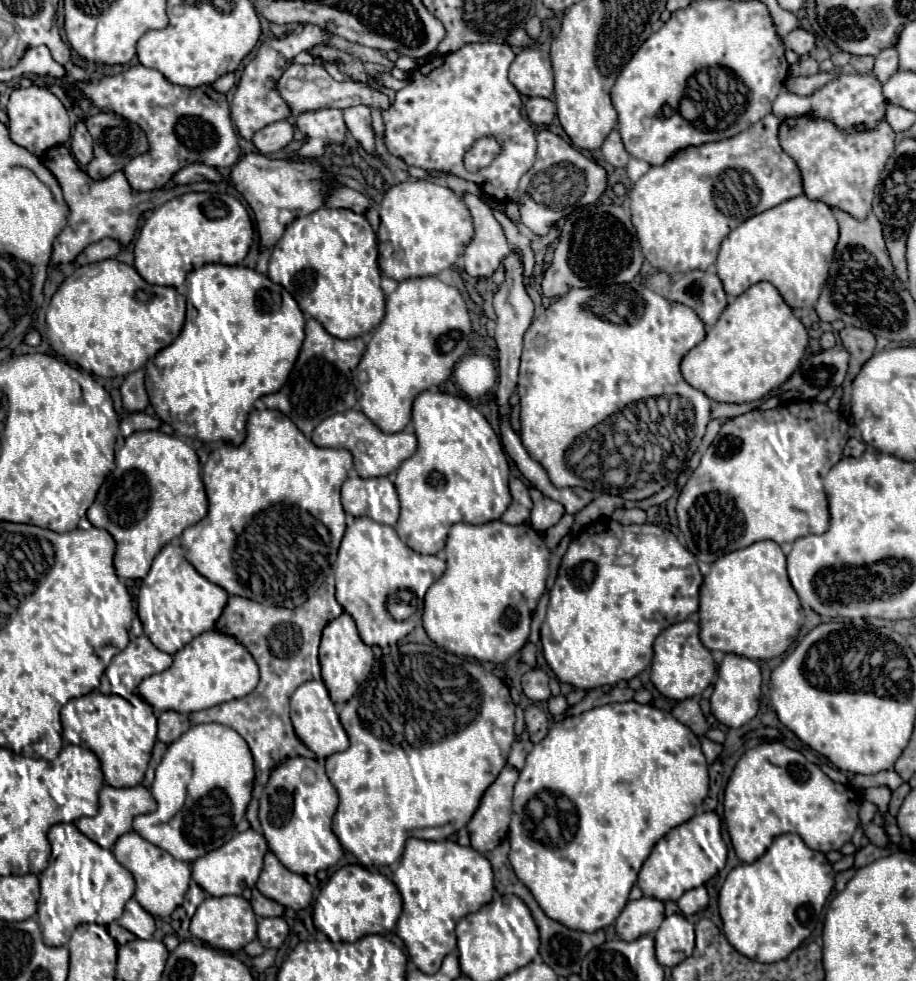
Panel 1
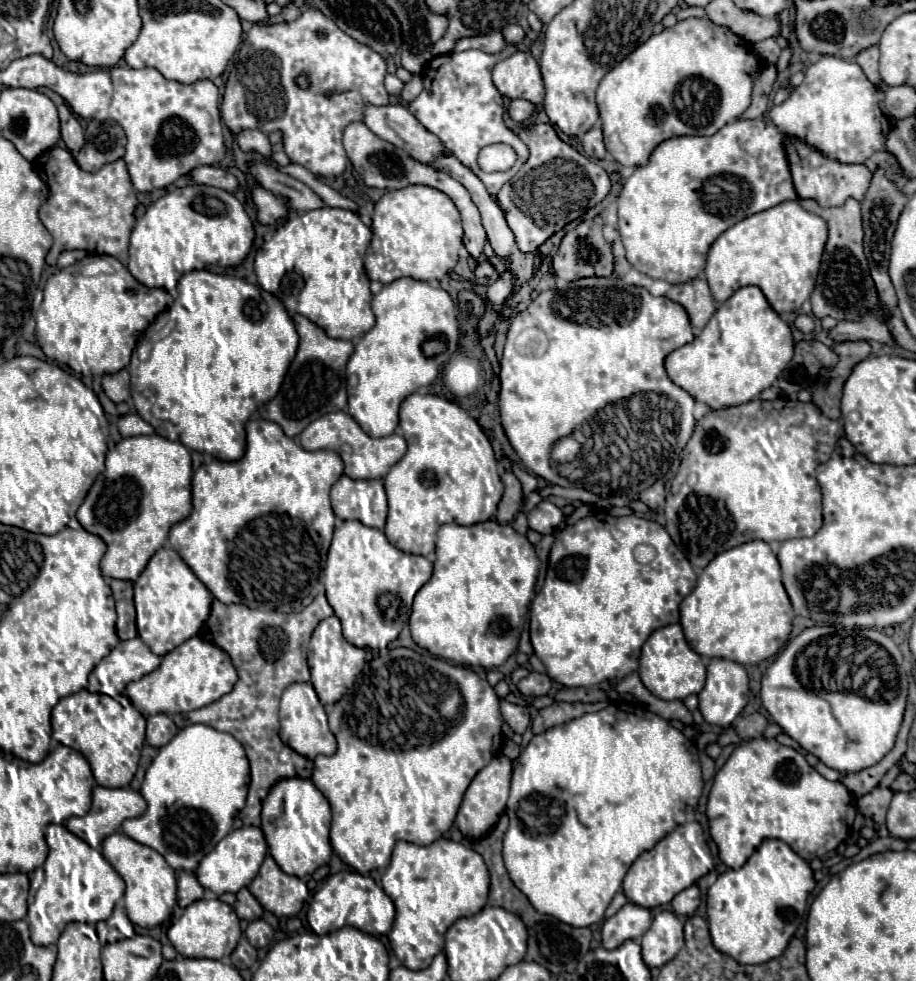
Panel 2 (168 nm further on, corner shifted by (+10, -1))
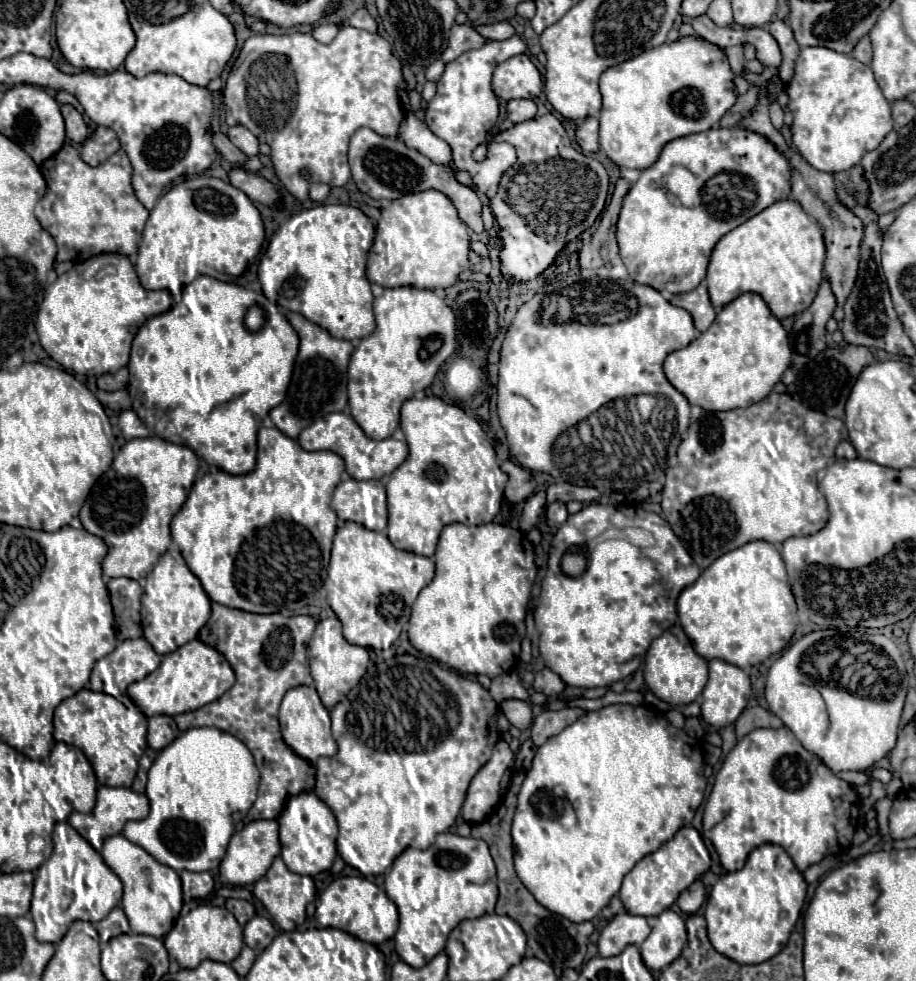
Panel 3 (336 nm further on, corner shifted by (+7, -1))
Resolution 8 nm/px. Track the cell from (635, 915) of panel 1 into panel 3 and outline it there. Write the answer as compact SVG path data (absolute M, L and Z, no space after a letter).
M619 913L615 915L609 925L599 935L599 953L603 957L619 955L627 945L641 945L651 927L645 917L631 915L631 913Z

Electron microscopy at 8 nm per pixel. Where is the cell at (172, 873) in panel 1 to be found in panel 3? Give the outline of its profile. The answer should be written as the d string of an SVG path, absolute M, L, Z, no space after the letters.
M113 835L105 839L101 855L105 863L113 869L113 873L123 881L123 911L129 919L131 933L145 933L159 939L167 935L183 907L181 879L177 871L159 863L143 847L137 847L123 835Z

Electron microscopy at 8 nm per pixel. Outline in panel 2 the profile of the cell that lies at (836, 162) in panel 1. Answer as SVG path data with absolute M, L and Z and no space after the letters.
M786 139L786 151L788 151L788 161L794 177L794 187L798 197L810 197L816 199L822 207L834 207L842 205L848 197L854 197L858 201L864 199L866 189L870 185L872 173L864 165L842 165L838 161L832 161L824 153L812 149L810 145L798 141L798 139Z

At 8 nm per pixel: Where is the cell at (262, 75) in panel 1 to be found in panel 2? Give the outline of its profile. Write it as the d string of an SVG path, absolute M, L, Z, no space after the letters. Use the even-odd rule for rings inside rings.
M310 7L296 21L278 25L254 25L246 33L246 39L234 63L234 73L226 81L220 115L232 133L238 133L242 129L258 129L262 133L282 131L284 143L292 145L292 155L288 157L294 163L310 169L310 173L314 173L316 177L336 177L344 173L348 161L342 147L344 129L354 121L362 121L368 105L380 107L390 103L390 97L384 89L384 77L386 61L380 53L346 35L320 9ZM318 31L324 31L326 37L320 39ZM298 75L308 75L308 89L302 89L296 83Z

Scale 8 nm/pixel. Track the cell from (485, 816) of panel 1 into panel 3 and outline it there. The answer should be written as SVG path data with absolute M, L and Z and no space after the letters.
M499 741L493 747L491 759L479 769L479 773L473 777L469 785L467 799L461 809L461 817L467 823L471 825L481 823L481 819L485 819L491 813L491 809L499 803L501 777L511 765L511 761L513 761L513 751L505 741Z

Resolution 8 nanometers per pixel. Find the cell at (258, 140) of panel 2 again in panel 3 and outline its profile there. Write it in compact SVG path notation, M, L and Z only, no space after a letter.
M235 125L229 129L229 139L233 145L237 145L243 153L247 153L249 157L259 155L259 139L243 125Z

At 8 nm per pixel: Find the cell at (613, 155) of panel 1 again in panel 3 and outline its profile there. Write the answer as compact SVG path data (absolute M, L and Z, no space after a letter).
M589 117L583 123L579 123L575 139L583 151L587 153L599 151L599 121L595 117Z

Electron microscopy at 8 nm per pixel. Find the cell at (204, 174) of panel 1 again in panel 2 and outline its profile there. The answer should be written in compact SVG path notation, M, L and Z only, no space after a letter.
M208 165L206 167L196 167L190 175L200 185L220 187L220 189L230 191L230 193L238 189L238 179L232 173L228 173L228 171L220 169L220 167L208 167Z

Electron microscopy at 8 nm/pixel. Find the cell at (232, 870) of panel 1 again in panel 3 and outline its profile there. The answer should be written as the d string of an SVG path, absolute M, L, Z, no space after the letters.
M253 821L231 837L227 855L217 871L217 879L225 885L253 885L271 867L273 859L279 855L279 849L279 825L275 821Z

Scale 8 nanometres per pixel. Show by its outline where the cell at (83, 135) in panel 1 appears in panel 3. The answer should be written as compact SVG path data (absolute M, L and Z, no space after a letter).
M61 105L61 113L67 125L67 139L73 143L83 143L87 139L87 125L81 117L81 113L71 105Z

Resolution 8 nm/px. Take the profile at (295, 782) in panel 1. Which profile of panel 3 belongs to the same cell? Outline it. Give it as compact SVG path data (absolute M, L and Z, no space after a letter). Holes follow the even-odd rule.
M303 791L287 799L281 815L277 817L279 823L279 841L281 841L281 857L289 871L299 875L317 875L327 871L333 865L337 855L335 839L337 839L337 821L333 819L333 811L317 799L313 791ZM335 827L335 837L333 837Z

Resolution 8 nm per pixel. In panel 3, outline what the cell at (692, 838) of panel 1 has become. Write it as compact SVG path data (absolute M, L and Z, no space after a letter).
M692 826L682 827L671 841L661 845L655 853L643 857L623 879L621 885L621 901L625 911L631 915L653 917L661 911L669 909L679 893L687 889L693 881L705 873L711 866L711 857L699 831Z

